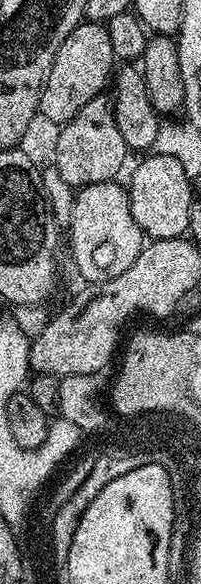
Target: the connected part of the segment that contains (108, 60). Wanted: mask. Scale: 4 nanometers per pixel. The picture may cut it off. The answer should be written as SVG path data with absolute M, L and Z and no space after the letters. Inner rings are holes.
M89 20L79 22L77 28L64 40L60 52L56 54L56 60L46 77L46 85L42 87L42 99L38 101L38 114L46 117L50 122L58 122L57 124L64 124L68 120L72 120L72 116L76 116L76 112L80 108L84 108L84 104L88 104L88 100L99 97L105 91L102 89L105 88L106 81L111 81L110 69L114 65L116 65L116 59L106 26L101 22Z

